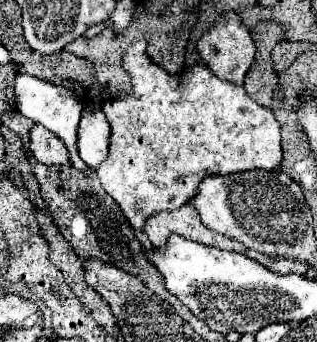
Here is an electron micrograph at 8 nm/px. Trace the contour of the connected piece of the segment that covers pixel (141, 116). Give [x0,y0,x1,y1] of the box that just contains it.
[97,40,281,230]

